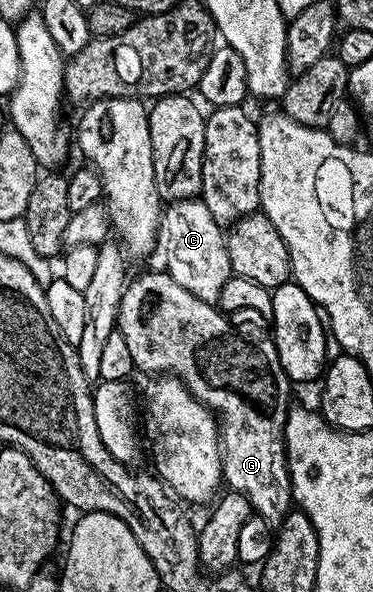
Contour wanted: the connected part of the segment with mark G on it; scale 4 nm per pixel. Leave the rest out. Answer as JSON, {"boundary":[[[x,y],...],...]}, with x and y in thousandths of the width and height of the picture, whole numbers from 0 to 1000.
{"boundary":[[[450,459],[378,463],[338,481],[314,522],[314,557],[340,574],[351,608],[370,627],[402,625],[402,633],[450,628],[483,642],[587,708],[592,736],[592,797],[614,828],[662,838],[686,873],[748,885],[788,853],[764,775],[764,709],[775,701],[780,647],[748,615],[743,590],[710,574],[676,584],[646,564],[625,559],[606,532],[574,512],[534,507],[491,480],[469,480]]]}

